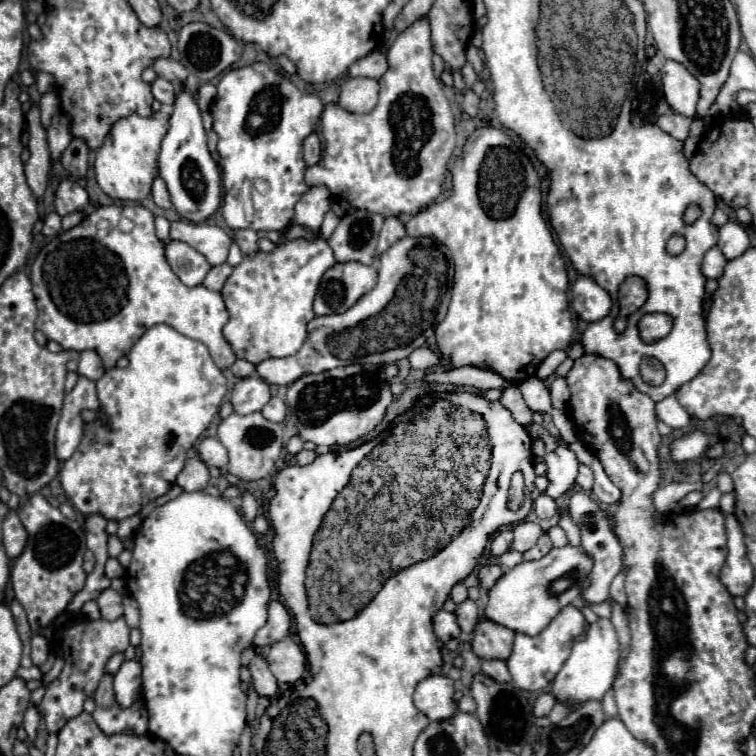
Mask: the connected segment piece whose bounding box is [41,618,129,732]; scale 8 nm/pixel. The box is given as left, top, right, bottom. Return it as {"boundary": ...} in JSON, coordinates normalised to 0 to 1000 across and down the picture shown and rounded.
{"boundary":[[[131,817],[131,820],[126,820],[126,823],[110,820],[110,823],[97,825],[94,831],[86,831],[86,833],[81,836],[81,847],[86,849],[86,857],[89,857],[86,865],[83,865],[86,873],[89,873],[89,878],[83,881],[81,894],[62,907],[62,915],[60,915],[57,926],[54,926],[54,942],[57,942],[57,952],[60,952],[60,960],[62,960],[65,968],[78,968],[78,966],[86,960],[89,952],[94,952],[94,950],[99,950],[99,947],[104,947],[104,944],[110,942],[110,929],[112,929],[115,921],[123,921],[123,918],[126,918],[126,910],[128,910],[131,899],[134,899],[134,894],[139,892],[139,878],[142,878],[142,873],[144,873],[152,862],[165,862],[165,860],[168,860],[168,854],[171,854],[171,828],[165,825],[165,817],[155,817],[155,820],[149,820],[149,823],[136,820],[136,817]]]}

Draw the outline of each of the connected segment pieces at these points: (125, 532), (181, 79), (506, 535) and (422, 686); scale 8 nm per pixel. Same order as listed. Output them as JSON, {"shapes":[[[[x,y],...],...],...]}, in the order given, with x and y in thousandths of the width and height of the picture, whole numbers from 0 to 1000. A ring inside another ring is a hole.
{"shapes":[[[[173,683],[173,685],[165,685],[165,688],[160,688],[160,690],[157,690],[155,709],[157,709],[160,714],[165,714],[165,712],[176,709],[176,704],[184,698],[184,693],[187,693],[187,683]]],[[[208,77],[208,79],[202,82],[202,93],[208,95],[208,101],[221,103],[226,111],[234,111],[237,116],[247,111],[247,93],[245,93],[234,79]]],[[[663,701],[655,706],[652,717],[649,717],[649,730],[652,735],[663,735],[668,730],[676,728],[676,717],[679,717],[679,704],[676,701]]],[[[586,892],[565,894],[549,910],[546,929],[567,952],[591,952],[602,947],[602,905]]]]}

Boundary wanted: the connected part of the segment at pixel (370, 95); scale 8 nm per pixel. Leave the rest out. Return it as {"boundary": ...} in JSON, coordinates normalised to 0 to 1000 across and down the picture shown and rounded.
{"boundary":[[[462,103],[448,122],[448,140],[467,151],[485,151],[499,138],[501,108],[493,103]]]}

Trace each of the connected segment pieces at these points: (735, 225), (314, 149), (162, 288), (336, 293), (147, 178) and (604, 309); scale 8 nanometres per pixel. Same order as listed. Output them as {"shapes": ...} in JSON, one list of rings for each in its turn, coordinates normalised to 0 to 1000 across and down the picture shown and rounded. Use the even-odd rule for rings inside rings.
{"shapes":[[[[962,294],[959,299],[951,302],[948,325],[956,333],[959,344],[970,344],[970,341],[978,341],[993,325],[993,320],[985,302],[978,294]]],[[[419,175],[409,177],[409,180],[403,183],[403,190],[401,190],[401,204],[403,204],[406,220],[414,220],[417,214],[422,214],[425,201],[427,201],[427,196],[425,196],[425,183],[422,183],[422,177],[419,177]]],[[[184,270],[128,275],[115,283],[104,299],[67,315],[41,349],[41,373],[54,415],[46,426],[46,434],[54,437],[65,450],[83,455],[83,463],[126,463],[142,489],[149,487],[155,476],[165,471],[173,458],[205,429],[224,429],[234,439],[269,452],[276,460],[282,479],[292,489],[300,489],[313,476],[292,439],[303,423],[292,386],[279,386],[271,378],[250,381],[237,373],[218,344],[218,320],[206,312],[202,280]],[[160,360],[168,368],[168,381],[160,378]]],[[[478,347],[443,349],[425,368],[417,392],[417,415],[433,418],[459,413],[480,389],[491,386],[496,376],[496,352],[483,352]]],[[[213,146],[202,148],[194,156],[184,151],[173,151],[152,161],[136,193],[128,198],[126,220],[123,220],[128,243],[142,259],[152,265],[187,267],[200,257],[200,243],[210,233],[208,206],[213,198],[213,185],[221,177],[221,169],[224,169],[224,151]]],[[[766,365],[755,381],[755,405],[774,426],[790,426],[808,410],[806,389],[779,365]]]]}

